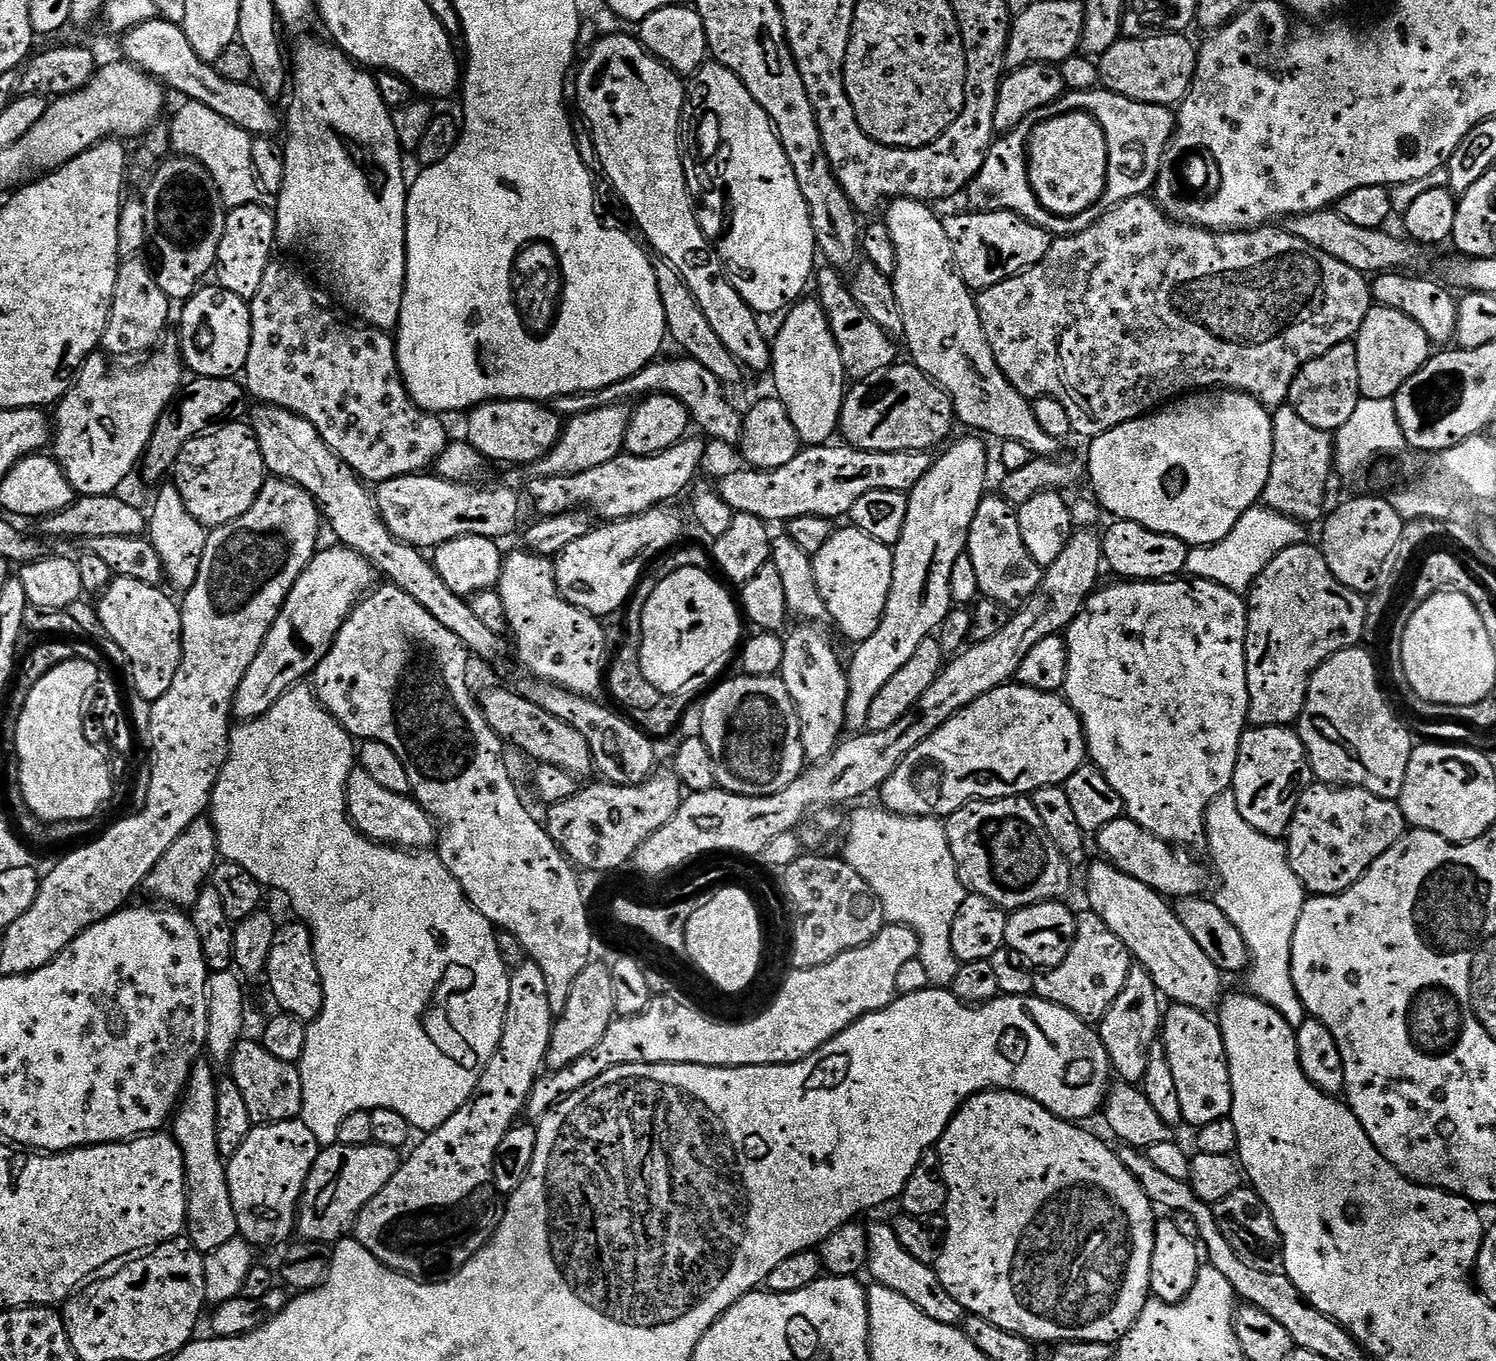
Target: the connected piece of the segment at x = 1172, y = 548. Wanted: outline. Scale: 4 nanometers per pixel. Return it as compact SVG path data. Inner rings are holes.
M1116 520L1102 532L1102 560L1128 582L1163 582L1184 572L1189 545L1170 534L1162 534L1138 522Z

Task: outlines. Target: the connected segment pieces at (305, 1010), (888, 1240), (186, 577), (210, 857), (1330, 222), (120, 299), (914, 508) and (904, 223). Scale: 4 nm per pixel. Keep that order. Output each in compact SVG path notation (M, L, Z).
M303 922L281 923L274 934L274 946L270 950L266 981L281 1013L305 1022L320 1017L324 1005L324 983L320 980L314 958L312 931Z
M891 1223L868 1224L868 1263L866 1265L867 1275L872 1275L871 1279L875 1283L886 1286L894 1290L894 1294L902 1294L906 1302L914 1302L918 1310L926 1314L926 1318L934 1318L934 1322L943 1324L959 1325L963 1321L966 1313L946 1286L938 1278L935 1267L918 1262L902 1247L902 1242L898 1242L898 1234L894 1234Z
M161 483L155 492L152 513L149 511L146 516L146 538L154 550L158 550L158 558L162 558L164 580L172 583L177 593L183 594L194 586L194 582L198 582L198 570L202 566L202 554L206 554L209 529L198 522L190 510L186 510L186 502L182 502L182 494L178 492L176 483Z
M207 815L199 816L190 822L190 826L186 826L181 836L174 838L174 846L170 846L170 850L162 854L158 866L150 870L142 885L143 891L148 891L156 899L153 901L167 902L177 910L191 909L198 902L198 894L209 883L217 863L216 831Z
M1325 210L1323 212L1308 212L1304 216L1293 216L1287 221L1286 230L1290 234L1294 234L1298 238L1302 238L1302 242L1306 242L1310 246L1314 246L1318 250L1322 250L1322 254L1330 254L1330 258L1338 258L1338 262L1346 262L1346 266L1350 266L1354 270L1365 274L1379 274L1382 272L1391 272L1393 270L1404 270L1416 260L1417 245L1407 238L1399 240L1396 236L1391 236L1388 230L1384 228L1367 228L1366 226L1354 226L1354 222L1350 222L1346 218L1342 218L1339 211Z
M140 258L123 261L114 282L112 316L108 319L102 341L103 351L112 358L132 356L135 352L151 353L165 339L163 336L168 328L168 315L172 308L174 312L173 301L158 286L153 269L149 265L147 268L142 261Z
M968 435L972 436L958 441L957 444L949 443L943 449L945 452L933 459L930 470L922 474L922 482L918 482L918 486L914 486L912 491L907 493L906 526L902 526L902 534L892 553L892 585L886 610L882 614L878 630L874 630L870 638L855 645L856 653L853 654L852 661L847 661L846 664L848 697L844 726L849 733L859 734L867 729L870 705L874 703L874 698L878 698L878 690L882 690L882 686L886 686L886 682L890 682L890 678L894 678L894 674L898 674L898 670L902 670L902 666L910 662L914 650L918 650L918 646L922 646L922 642L939 629L948 612L954 608L950 574L954 570L954 562L958 562L958 558L965 555L970 522L985 498L984 483L988 480L988 448L980 441L983 439L979 435Z
M900 198L891 201L882 216L882 222L890 230L890 238L894 238L894 254L898 254L898 266L890 279L894 286L894 294L898 298L898 306L902 310L904 323L902 340L903 343L908 343L908 352L912 355L909 356L911 363L923 370L931 380L935 380L948 393L952 399L955 419L959 423L961 420L962 423L969 424L972 427L969 429L980 434L989 432L992 436L1000 436L999 438L1023 440L1024 445L1034 454L1048 450L1044 448L1057 447L1058 442L1053 436L1046 435L1041 428L1030 426L1028 421L1030 408L1025 397L1019 396L1012 383L1006 378L1006 374L1002 374L990 350L990 342L980 334L982 322L980 312L976 309L976 296L973 289L968 288L961 278L954 262L954 246L950 246L946 226L939 215L936 217L936 212L932 208L935 207L929 206L922 200Z

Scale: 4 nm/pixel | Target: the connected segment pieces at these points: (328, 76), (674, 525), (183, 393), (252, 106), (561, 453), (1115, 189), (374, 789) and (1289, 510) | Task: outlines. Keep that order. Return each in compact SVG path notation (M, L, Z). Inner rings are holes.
M304 40L296 48L296 53L290 56L290 96L292 105L286 112L286 132L288 140L283 141L284 157L286 158L286 178L280 191L275 197L274 215L276 217L276 243L282 249L297 248L300 252L309 252L318 267L324 268L328 275L328 284L332 292L353 312L357 321L363 322L370 328L395 329L400 323L402 314L402 298L406 282L406 202L408 201L409 181L404 181L404 160L402 149L398 142L398 134L394 134L392 121L393 109L382 102L382 94L378 94L376 76L365 70L356 61L351 60L344 51L331 42L323 44L320 40Z
M657 506L640 516L631 516L629 520L601 523L582 538L578 538L578 542L570 542L570 546L566 546L566 550L562 550L554 560L556 580L563 597L574 606L586 610L597 618L605 618L604 616L610 615L611 612L618 611L619 613L627 605L633 593L637 591L636 583L639 582L640 575L643 572L645 575L649 565L661 554L667 553L677 543L675 540L684 532L684 524L680 521L679 514L671 508L670 506Z
M196 376L189 379L158 418L148 449L142 457L142 472L144 468L144 476L152 486L159 485L167 477L164 475L167 472L169 475L175 469L178 454L182 454L182 446L186 446L186 442L196 436L203 436L213 426L219 425L232 407L236 407L236 412L240 415L237 417L249 415L250 400L245 385L239 379L231 376Z
M157 18L142 26L132 28L123 37L124 56L127 63L143 72L156 77L165 89L181 92L182 97L189 101L202 103L215 113L226 118L227 122L240 127L253 138L272 136L281 131L282 116L276 113L277 105L262 94L255 83L226 82L222 74L210 64L207 64L198 54L194 54L194 46L190 46L190 38L186 38L183 27L179 23L171 24L165 18Z
M623 403L602 406L598 410L590 410L571 417L563 425L558 442L541 460L536 461L535 475L541 477L582 474L586 470L594 470L594 466L602 466L602 462L610 462L610 458L621 455L625 451L624 439L629 415L629 405Z
M1103 86L1091 88L1088 92L1065 91L1054 102L1034 110L1014 126L1014 130L1003 133L993 143L986 154L986 162L982 170L972 179L966 189L966 197L973 209L978 212L1017 212L1027 217L1028 208L1033 208L1030 219L1040 228L1047 228L1049 233L1072 236L1083 228L1089 228L1096 221L1095 211L1083 212L1077 216L1051 216L1044 208L1037 206L1036 195L1028 185L1028 140L1037 123L1050 118L1058 118L1067 112L1089 112L1102 126L1106 134L1106 150L1108 151L1108 177L1106 190L1102 194L1099 207L1107 210L1126 202L1135 196L1147 196L1153 191L1156 175L1162 162L1162 154L1172 141L1172 133L1176 131L1176 117L1171 107L1163 104L1147 104L1126 98L1117 92L1109 92ZM1000 192L1004 195L1004 204L1000 204Z
M353 768L346 786L346 798L348 816L353 824L363 836L368 836L377 844L409 850L428 850L437 843L437 825L431 816L425 814L415 799L399 796L383 786L378 786L378 782L374 782L374 778L370 778L370 774L366 774L364 768Z
M1289 404L1280 405L1272 414L1272 460L1270 476L1261 503L1276 513L1302 522L1321 521L1324 516L1326 484L1335 465L1335 439L1302 421Z

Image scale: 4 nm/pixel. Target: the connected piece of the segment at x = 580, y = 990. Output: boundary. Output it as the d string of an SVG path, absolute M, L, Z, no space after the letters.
M590 962L582 970L582 974L574 978L570 998L566 998L566 1010L562 1010L562 1014L555 1017L546 1061L549 1069L570 1066L574 1058L582 1058L582 1054L590 1054L590 1050L598 1046L598 1041L606 1035L606 1030L610 1030L613 1020L617 1017L611 967L607 963L596 963Z

